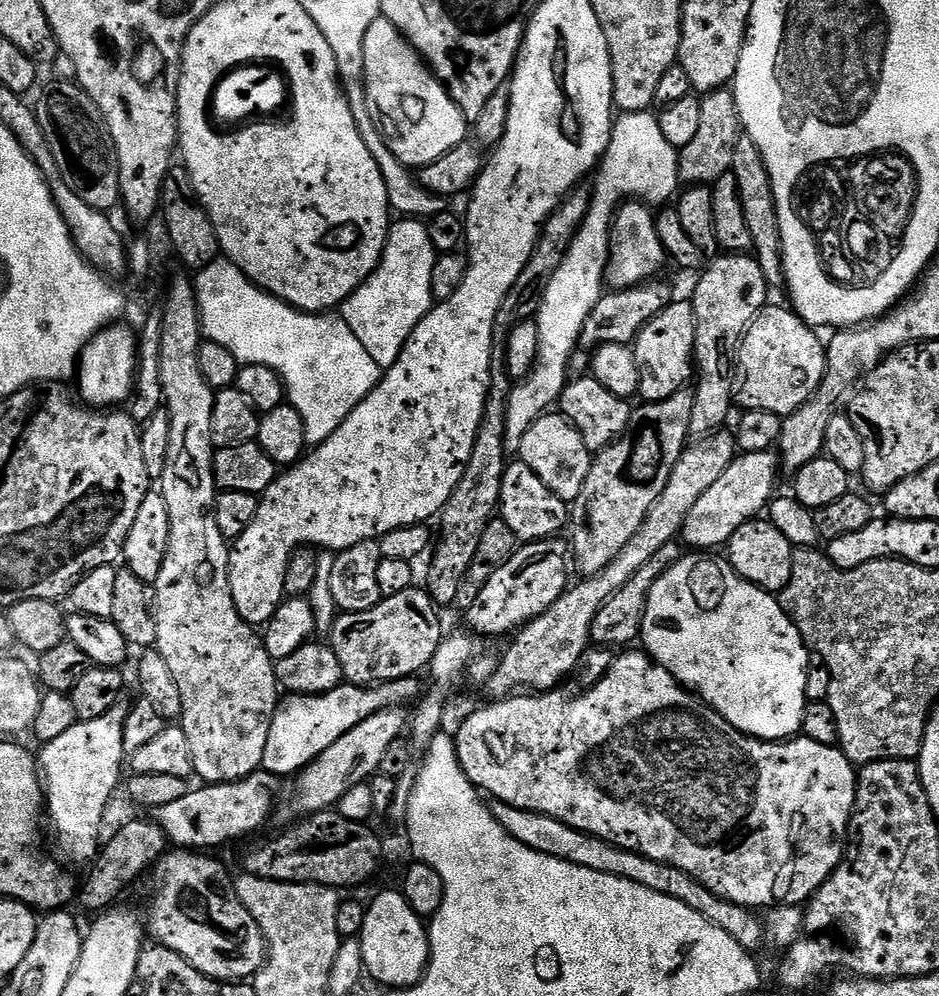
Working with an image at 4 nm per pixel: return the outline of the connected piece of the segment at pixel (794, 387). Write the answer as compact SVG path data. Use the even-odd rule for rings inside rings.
M766 306L754 318L738 349L738 391L734 400L744 410L770 410L781 418L798 410L818 390L824 377L825 345L815 331L805 324L791 307Z

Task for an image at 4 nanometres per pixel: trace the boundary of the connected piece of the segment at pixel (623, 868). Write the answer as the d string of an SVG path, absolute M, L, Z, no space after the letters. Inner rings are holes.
M501 800L495 801L491 809L492 817L503 826L506 834L522 842L522 846L565 860L574 866L582 866L586 870L598 870L598 874L610 874L614 878L626 878L630 882L638 882L638 886L646 886L646 890L658 890L658 894L678 898L678 902L690 906L690 910L698 910L698 914L714 922L714 926L722 926L722 930L726 930L726 934L730 934L730 938L734 938L734 942L738 942L738 946L742 946L746 951L756 954L759 953L760 947L765 947L764 921L759 911L735 904L714 894L706 886L702 886L702 882L690 878L690 874L666 862L646 858L641 852L631 852L625 848L619 848L609 840L591 836L582 830L574 830L574 826L566 826L566 822L558 822L558 818L550 818L546 814L515 808Z

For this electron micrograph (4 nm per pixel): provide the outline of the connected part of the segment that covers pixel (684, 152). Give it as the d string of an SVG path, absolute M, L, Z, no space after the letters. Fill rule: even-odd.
M731 91L709 92L700 101L702 118L698 134L690 141L690 146L679 149L680 178L688 186L711 186L722 174L732 171L732 159L736 142L742 135L740 115L736 113L736 97Z

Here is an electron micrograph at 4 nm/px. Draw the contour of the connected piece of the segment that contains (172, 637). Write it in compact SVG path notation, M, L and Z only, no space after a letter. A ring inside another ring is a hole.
M176 276L168 284L168 297L162 300L164 309L164 321L162 322L162 346L161 346L161 390L163 392L163 407L166 411L168 422L168 456L164 459L164 472L158 477L158 490L166 498L166 510L170 512L170 542L166 550L166 558L162 562L162 570L158 574L154 585L154 615L156 617L156 642L154 648L160 652L166 660L174 681L181 691L182 727L186 739L190 742L190 758L192 759L193 773L201 776L205 785L229 784L235 780L245 780L252 772L257 771L262 765L262 754L266 750L266 734L270 734L270 722L276 713L278 703L278 683L276 681L276 666L272 655L264 648L261 633L253 625L247 624L238 614L236 603L230 590L228 581L228 553L229 541L224 539L218 530L210 511L216 503L218 489L216 479L212 473L212 458L214 445L210 434L210 414L214 410L214 398L216 392L208 385L206 378L202 378L202 370L198 370L198 350L202 343L202 329L200 326L200 311L196 301L196 286L191 279L184 276Z

